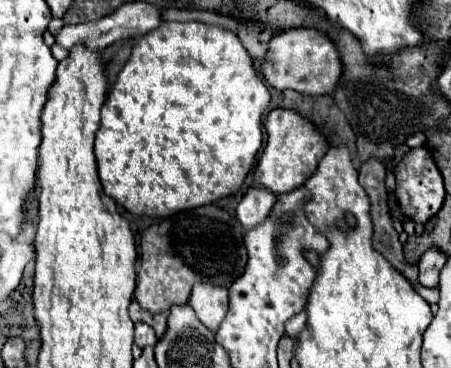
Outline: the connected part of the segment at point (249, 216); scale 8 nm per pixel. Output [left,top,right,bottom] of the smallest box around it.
[236,188,276,230]

